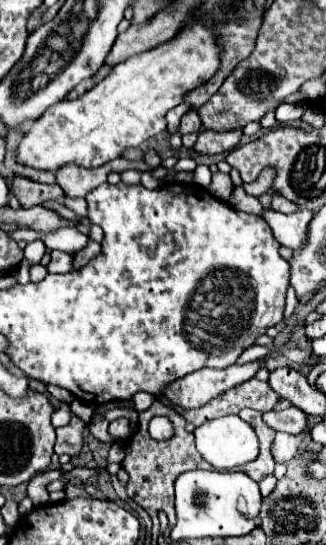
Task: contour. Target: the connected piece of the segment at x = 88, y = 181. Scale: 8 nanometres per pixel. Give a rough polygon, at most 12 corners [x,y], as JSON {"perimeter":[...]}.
{"perimeter":[[111,160],[98,168],[61,166],[57,184],[69,198],[85,198],[109,172],[152,170],[144,160]]}

